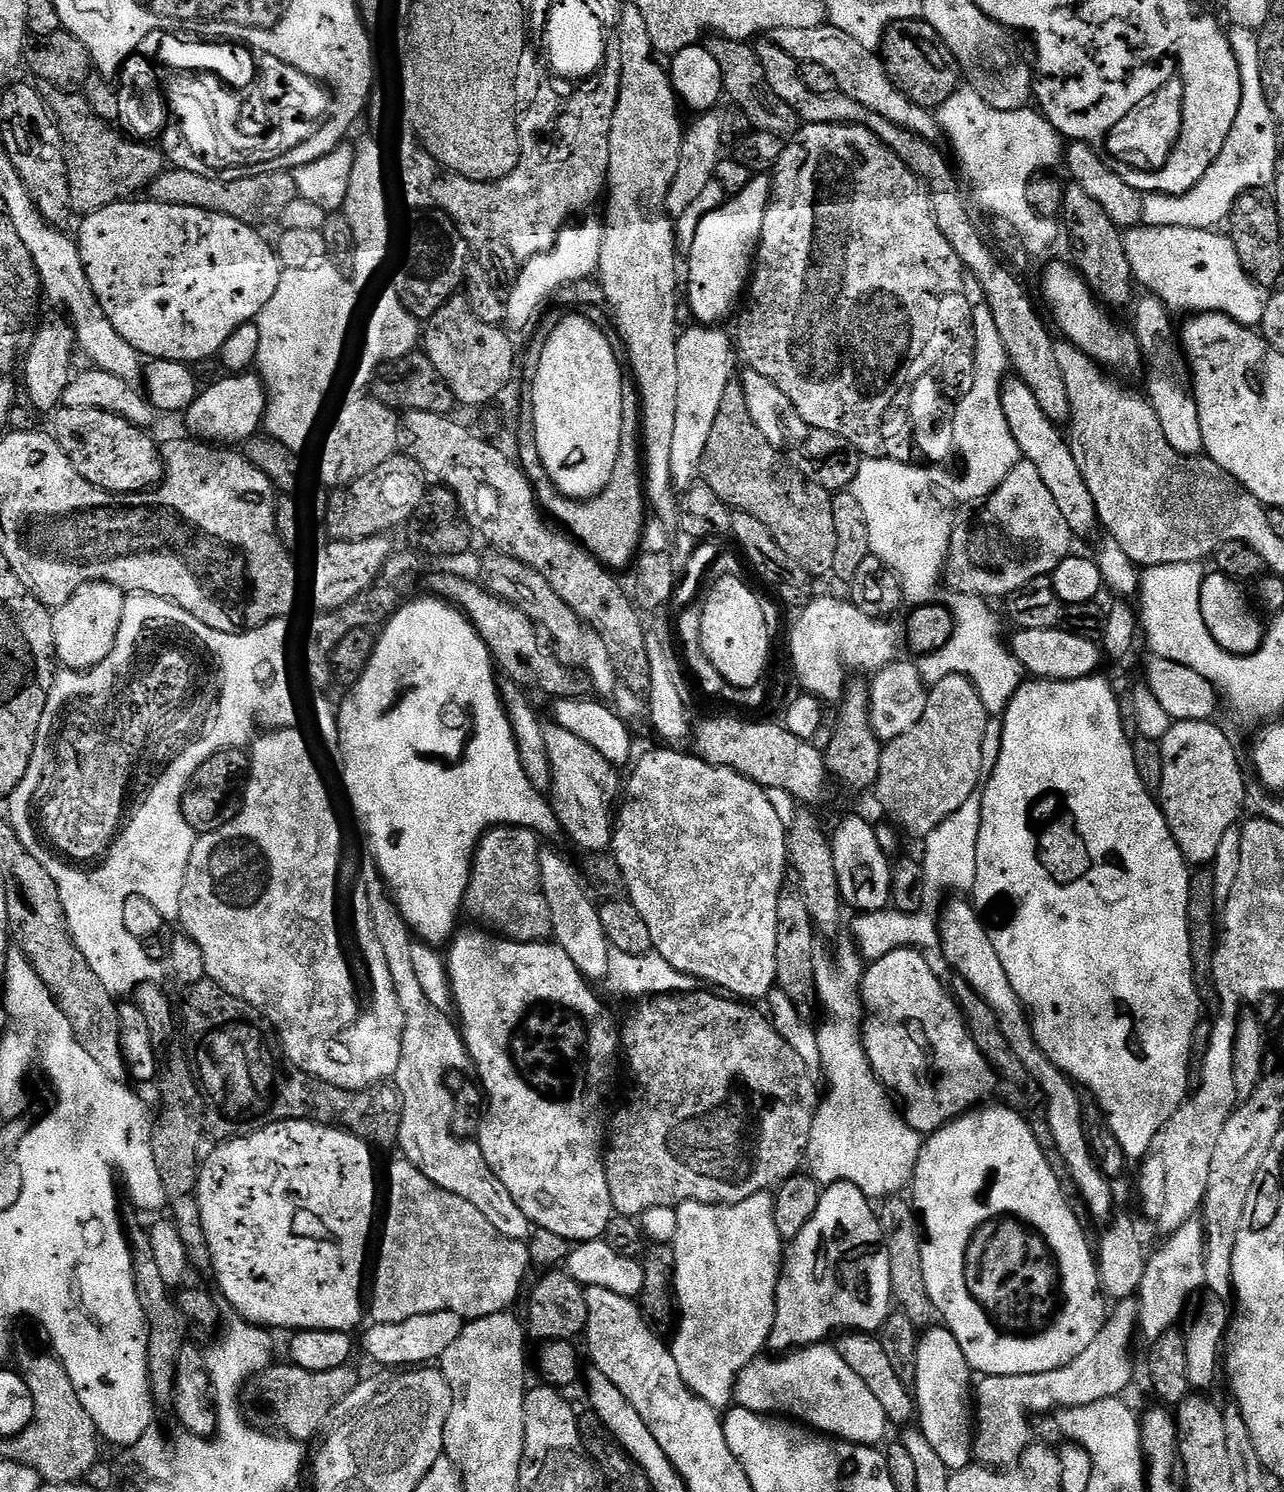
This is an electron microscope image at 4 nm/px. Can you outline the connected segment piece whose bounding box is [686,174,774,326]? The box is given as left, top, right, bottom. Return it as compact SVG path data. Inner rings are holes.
M753 175L751 183L741 193L728 198L720 208L701 217L700 226L696 230L696 242L692 246L692 261L686 272L686 304L692 307L699 323L704 326L716 326L736 308L740 295L745 295L746 285L754 271L754 261L760 247L760 235L764 230L764 219L768 213L768 205L774 196L774 184L767 175Z

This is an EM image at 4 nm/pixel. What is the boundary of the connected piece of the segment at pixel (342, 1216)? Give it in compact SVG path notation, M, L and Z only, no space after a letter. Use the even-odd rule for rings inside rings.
M281 1120L281 1121L279 1121L279 1122L269 1122L269 1123L267 1123L267 1124L265 1124L265 1125L264 1125L264 1127L262 1127L262 1128L257 1128L257 1129L256 1129L256 1131L255 1131L255 1132L251 1132L251 1133L250 1133L250 1134L249 1134L249 1135L248 1135L248 1136L240 1136L240 1137L239 1137L239 1138L237 1138L237 1139L236 1139L236 1140L225 1140L225 1141L223 1141L223 1142L220 1142L220 1143L217 1143L217 1144L216 1144L216 1145L215 1145L215 1147L216 1147L216 1149L214 1149L214 1150L213 1150L213 1152L212 1152L212 1153L210 1153L210 1154L209 1154L209 1156L208 1156L208 1157L206 1157L206 1158L205 1158L205 1160L202 1160L202 1163L201 1163L201 1164L200 1164L200 1165L199 1165L199 1168L198 1168L198 1175L197 1175L197 1177L196 1177L196 1201L197 1201L197 1202L198 1202L198 1214L199 1214L199 1215L200 1215L200 1218L201 1218L201 1220L202 1220L202 1230L203 1230L203 1231L204 1231L204 1234L205 1234L205 1236L206 1236L206 1246L207 1246L207 1247L208 1247L208 1250L209 1250L209 1252L210 1252L210 1258L211 1258L211 1259L212 1259L212 1266L211 1266L211 1269L210 1269L210 1272L211 1272L211 1275L212 1275L212 1274L214 1274L214 1275L216 1275L216 1284L217 1284L217 1286L218 1286L218 1287L220 1287L220 1292L221 1292L221 1294L222 1294L222 1295L224 1295L224 1296L225 1296L225 1298L226 1298L226 1299L228 1299L228 1304L229 1304L229 1306L230 1306L230 1307L232 1307L232 1308L233 1308L233 1310L234 1310L234 1311L236 1311L236 1312L237 1312L237 1314L238 1314L238 1315L240 1315L240 1317L239 1317L239 1319L240 1319L240 1320L241 1320L241 1321L244 1321L244 1322L247 1322L247 1323L248 1323L248 1324L249 1324L249 1325L252 1325L252 1326L255 1326L255 1327L256 1327L256 1328L257 1328L257 1329L260 1329L260 1330L265 1330L265 1329L264 1329L264 1328L281 1328L281 1330L282 1330L282 1331L284 1331L284 1332L288 1332L288 1333L287 1333L287 1334L295 1334L295 1333L298 1333L298 1332L304 1332L304 1331L340 1331L340 1332L347 1332L347 1333L351 1333L351 1332L352 1332L352 1331L353 1331L353 1329L352 1329L352 1328L356 1328L356 1327L358 1327L358 1326L359 1326L359 1324L360 1324L360 1319L362 1319L362 1318L363 1318L363 1320L364 1320L364 1319L365 1319L365 1316L366 1316L366 1300L365 1300L365 1297L364 1297L364 1300L363 1300L363 1298L362 1298L362 1297L360 1297L360 1291L362 1291L362 1290L363 1290L363 1288L364 1288L364 1267L366 1267L366 1266L367 1266L367 1264L368 1264L368 1247L370 1247L370 1246L371 1246L371 1244L372 1244L372 1247L373 1247L373 1244L374 1244L374 1238L373 1238L373 1242L372 1242L372 1227L374 1227L374 1226L375 1226L375 1224L376 1224L376 1226L375 1226L375 1228L376 1228L376 1227L377 1227L377 1224L378 1224L378 1214L377 1214L377 1218L376 1218L376 1160L375 1160L375 1158L374 1158L374 1157L372 1157L372 1155L374 1155L374 1149L373 1149L373 1147L372 1147L372 1145L370 1145L370 1144L367 1144L367 1143L366 1143L366 1141L365 1141L365 1140L362 1140L362 1139L360 1139L360 1138L358 1138L358 1137L357 1137L357 1136L355 1136L355 1134L354 1134L354 1133L352 1133L352 1132L346 1132L346 1131L344 1131L344 1129L343 1129L343 1128L341 1128L341 1127L339 1127L339 1126L329 1126L329 1125L327 1125L327 1124L311 1124L311 1122L309 1122L309 1121L308 1121L308 1120Z

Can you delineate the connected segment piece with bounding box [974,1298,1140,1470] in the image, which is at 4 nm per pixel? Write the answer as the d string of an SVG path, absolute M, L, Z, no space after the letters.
M1129 1298L1127 1300L1119 1301L1115 1305L1117 1308L1111 1309L1110 1315L1105 1319L1102 1330L1098 1330L1098 1338L1094 1338L1094 1342L1090 1342L1090 1346L1086 1346L1086 1350L1078 1356L1078 1358L1072 1363L1065 1366L1065 1368L1059 1368L1058 1370L1050 1370L1049 1372L1043 1372L1042 1374L1014 1374L1013 1376L984 1376L983 1379L975 1385L974 1388L974 1429L975 1429L975 1451L974 1456L977 1461L983 1467L994 1468L997 1470L1007 1470L1016 1465L1022 1458L1022 1454L1034 1440L1033 1433L1033 1416L1034 1414L1051 1413L1053 1410L1063 1410L1066 1408L1077 1408L1078 1406L1086 1406L1090 1402L1102 1402L1106 1398L1111 1396L1121 1397L1123 1392L1128 1386L1132 1384L1134 1379L1134 1373L1132 1373L1132 1339L1138 1336L1138 1325L1140 1323L1140 1306L1135 1299Z

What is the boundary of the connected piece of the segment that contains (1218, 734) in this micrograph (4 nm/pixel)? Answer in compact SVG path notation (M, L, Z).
M1177 720L1159 745L1162 750L1159 806L1189 865L1211 865L1222 838L1226 838L1226 830L1237 827L1244 812L1246 777L1240 769L1236 748L1212 720Z

